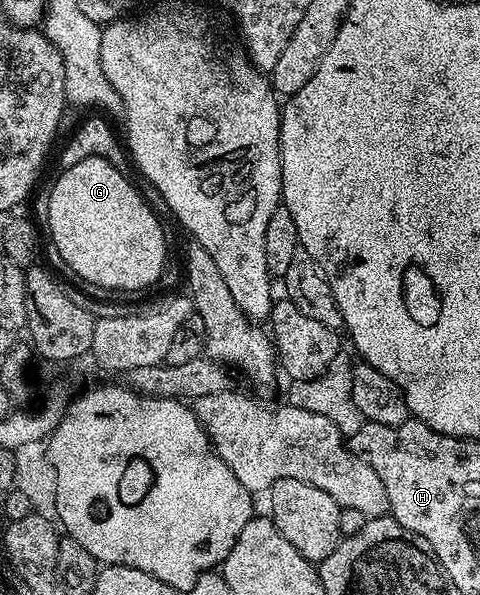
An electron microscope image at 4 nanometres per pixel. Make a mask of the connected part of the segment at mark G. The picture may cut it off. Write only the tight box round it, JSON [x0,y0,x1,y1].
[49,156,165,290]

